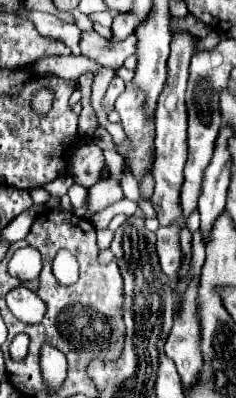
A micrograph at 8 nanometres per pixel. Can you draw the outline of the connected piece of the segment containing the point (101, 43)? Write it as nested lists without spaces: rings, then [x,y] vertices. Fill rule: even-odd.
[[[91,30],[81,33],[79,45],[82,55],[100,62],[102,66],[108,66],[108,68],[116,70],[118,66],[124,64],[124,60],[128,56],[132,56],[136,52],[136,34],[130,34],[122,42],[110,44],[107,39]]]

